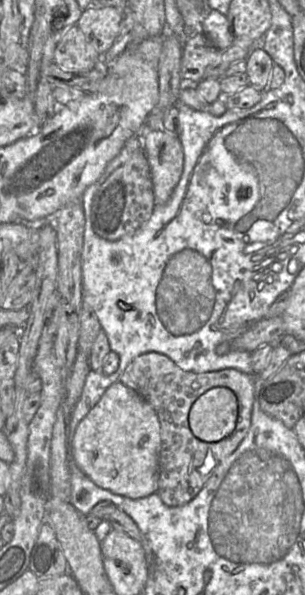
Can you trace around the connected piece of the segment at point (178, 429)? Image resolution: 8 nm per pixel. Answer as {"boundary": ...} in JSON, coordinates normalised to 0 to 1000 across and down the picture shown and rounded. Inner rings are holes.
{"boundary":[[[479,592],[426,607],[390,642],[459,662],[515,696],[528,736],[515,830],[551,850],[613,847],[652,829],[715,780],[807,734],[823,714],[836,632],[767,618],[636,627],[584,617],[538,595]],[[702,650],[741,650],[767,659],[780,674],[777,709],[748,734],[715,743],[669,743],[633,731],[616,699],[639,672]]]}

